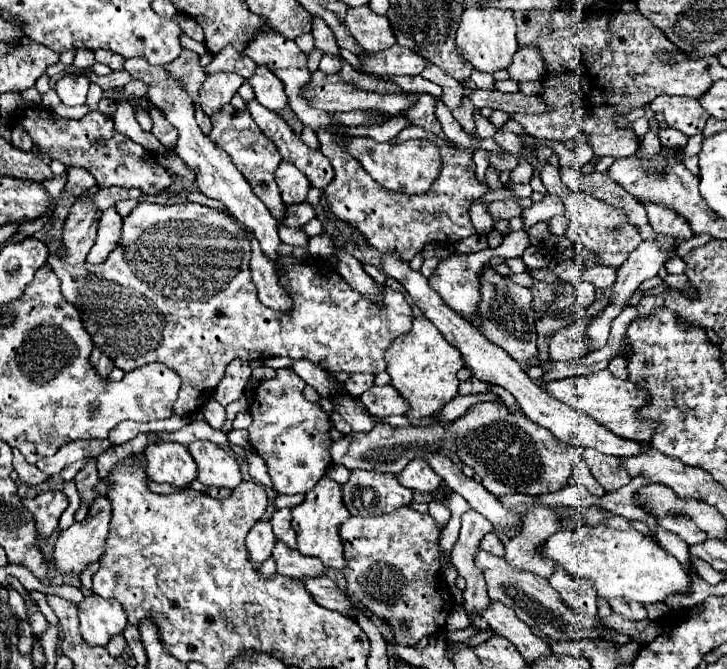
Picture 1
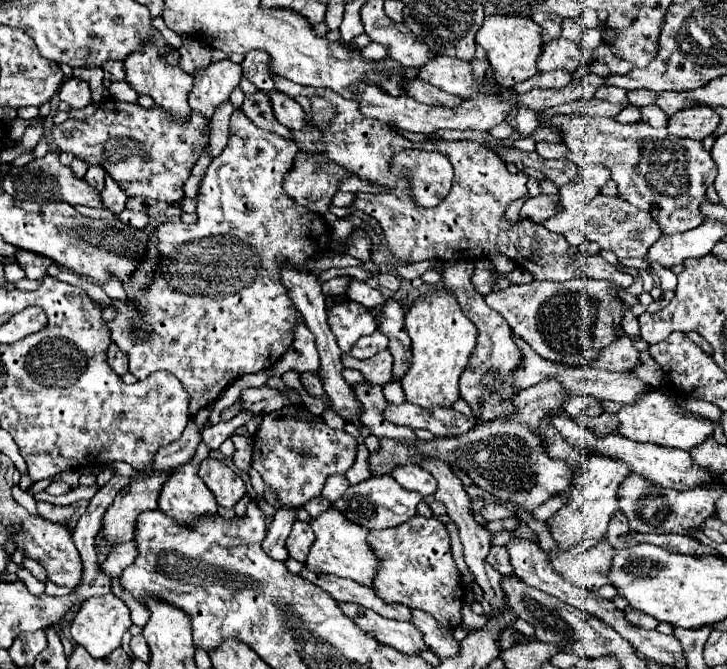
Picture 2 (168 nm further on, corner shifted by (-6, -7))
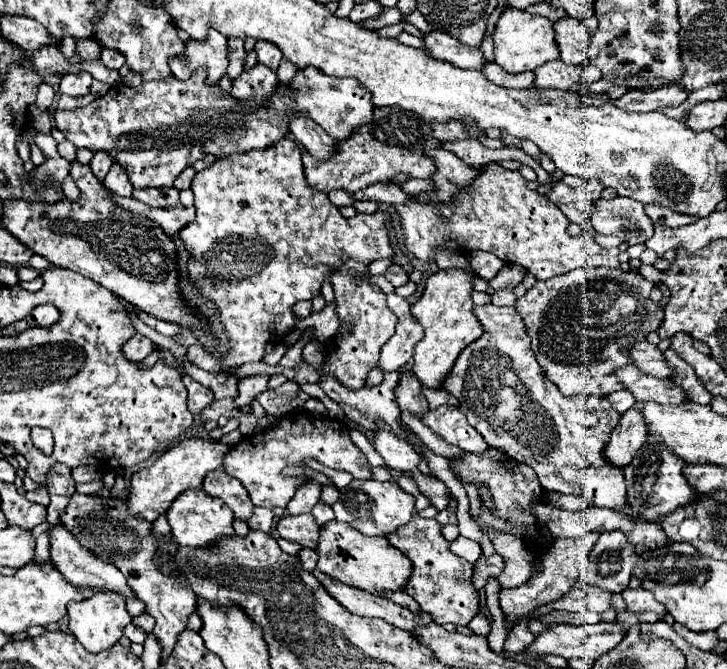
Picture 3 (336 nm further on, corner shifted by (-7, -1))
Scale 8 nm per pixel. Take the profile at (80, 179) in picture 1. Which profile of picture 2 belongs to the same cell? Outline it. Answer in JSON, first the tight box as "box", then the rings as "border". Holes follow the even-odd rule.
{"box":[85,165,105,191],"border":[[[101,165],[89,167],[89,171],[87,171],[87,175],[85,175],[85,181],[87,181],[87,183],[91,183],[95,189],[103,191],[103,179],[105,179],[105,171],[103,171]]]}

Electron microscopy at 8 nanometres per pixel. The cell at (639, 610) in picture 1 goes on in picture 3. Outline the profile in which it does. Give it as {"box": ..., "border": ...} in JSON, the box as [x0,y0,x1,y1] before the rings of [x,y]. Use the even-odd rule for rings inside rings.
{"box":[622,589,668,619],"border":[[[626,589],[626,591],[622,593],[622,599],[624,599],[628,611],[632,611],[632,613],[654,611],[654,613],[658,613],[660,619],[668,613],[666,607],[660,605],[660,603],[656,603],[654,597],[652,597],[652,593],[648,593],[646,589]]]}

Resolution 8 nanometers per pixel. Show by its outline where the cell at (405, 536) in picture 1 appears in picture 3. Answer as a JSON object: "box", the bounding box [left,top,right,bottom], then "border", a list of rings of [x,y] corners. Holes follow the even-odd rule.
{"box":[386,513,478,625],"border":[[[414,513],[408,525],[402,525],[396,533],[386,535],[386,539],[412,561],[412,575],[402,591],[412,595],[420,609],[432,613],[436,623],[468,625],[478,611],[478,593],[470,581],[472,565],[450,553],[450,543],[442,535],[442,525],[436,519],[424,519]]]}

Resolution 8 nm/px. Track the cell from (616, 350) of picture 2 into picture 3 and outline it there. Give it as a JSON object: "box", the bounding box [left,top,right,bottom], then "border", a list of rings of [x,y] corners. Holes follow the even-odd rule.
{"box":[628,341,672,377],"border":[[[640,341],[640,343],[632,345],[628,355],[632,359],[632,365],[636,365],[642,373],[648,373],[654,377],[670,377],[672,375],[672,371],[664,363],[662,351],[658,351],[656,345]]]}

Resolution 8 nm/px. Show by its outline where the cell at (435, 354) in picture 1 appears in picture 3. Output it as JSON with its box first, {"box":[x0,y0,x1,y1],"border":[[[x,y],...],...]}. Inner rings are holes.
{"box":[410,269,482,389],"border":[[[444,269],[434,273],[426,281],[426,289],[420,299],[410,307],[412,317],[424,329],[424,337],[416,343],[414,373],[428,389],[442,389],[444,379],[454,367],[456,357],[482,333],[482,325],[472,313],[472,273],[460,269]]]}

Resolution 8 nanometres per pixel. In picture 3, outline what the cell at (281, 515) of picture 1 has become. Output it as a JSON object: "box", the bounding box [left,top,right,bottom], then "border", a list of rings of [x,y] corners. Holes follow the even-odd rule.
{"box":[276,513,320,549],"border":[[[306,513],[306,515],[284,515],[278,521],[276,529],[278,529],[280,537],[284,537],[292,543],[298,543],[300,547],[316,549],[316,545],[318,545],[320,527],[310,513]]]}

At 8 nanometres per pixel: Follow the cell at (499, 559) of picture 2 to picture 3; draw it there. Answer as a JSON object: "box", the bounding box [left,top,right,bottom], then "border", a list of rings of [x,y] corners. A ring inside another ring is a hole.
{"box":[472,553,504,591],"border":[[[494,553],[490,557],[480,557],[474,565],[474,575],[472,575],[472,583],[474,583],[476,591],[482,591],[486,585],[486,579],[490,575],[498,577],[502,573],[502,569],[504,569],[504,559],[498,553]]]}

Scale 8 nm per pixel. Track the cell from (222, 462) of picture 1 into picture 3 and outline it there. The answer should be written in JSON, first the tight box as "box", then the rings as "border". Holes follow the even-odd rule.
{"box":[202,469,254,521],"border":[[[216,469],[216,471],[208,473],[202,489],[212,497],[222,499],[234,511],[236,519],[246,521],[252,515],[254,505],[248,497],[248,491],[244,489],[244,485],[238,479],[224,473],[224,469]]]}

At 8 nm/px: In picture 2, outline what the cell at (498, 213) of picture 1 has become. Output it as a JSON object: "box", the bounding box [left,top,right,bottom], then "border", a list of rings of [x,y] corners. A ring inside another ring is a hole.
{"box":[521,195,561,223],"border":[[[539,195],[539,197],[531,197],[525,201],[523,209],[521,209],[521,217],[527,217],[535,223],[541,223],[545,219],[551,219],[557,213],[561,197],[559,195]]]}

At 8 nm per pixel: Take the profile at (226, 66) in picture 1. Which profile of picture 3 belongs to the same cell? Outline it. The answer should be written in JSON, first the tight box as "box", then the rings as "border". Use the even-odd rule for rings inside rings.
{"box":[254,41,282,71],"border":[[[256,41],[256,47],[254,47],[256,55],[258,55],[258,63],[266,65],[268,69],[276,71],[280,61],[282,61],[282,53],[280,49],[276,49],[276,45],[272,43],[266,43],[266,41]]]}

